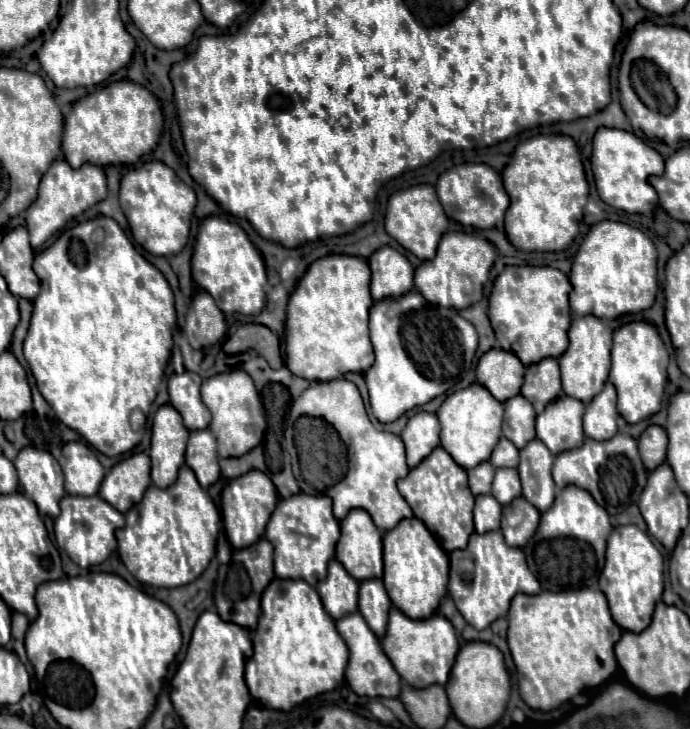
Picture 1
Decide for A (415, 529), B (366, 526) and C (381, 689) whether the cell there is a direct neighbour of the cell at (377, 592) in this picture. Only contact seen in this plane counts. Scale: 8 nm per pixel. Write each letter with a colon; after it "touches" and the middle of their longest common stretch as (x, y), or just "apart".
A: touches (386, 591)
B: touches (370, 579)
C: touches (368, 625)

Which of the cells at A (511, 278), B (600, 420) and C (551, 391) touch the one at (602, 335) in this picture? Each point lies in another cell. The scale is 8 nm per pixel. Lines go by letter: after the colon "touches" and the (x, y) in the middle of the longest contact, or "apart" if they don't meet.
A: touches (567, 337)
B: touches (598, 393)
C: touches (559, 374)

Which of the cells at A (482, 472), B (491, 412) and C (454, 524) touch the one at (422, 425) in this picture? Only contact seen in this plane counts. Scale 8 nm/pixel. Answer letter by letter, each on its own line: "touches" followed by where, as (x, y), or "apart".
A: apart
B: touches (440, 428)
C: touches (424, 457)

